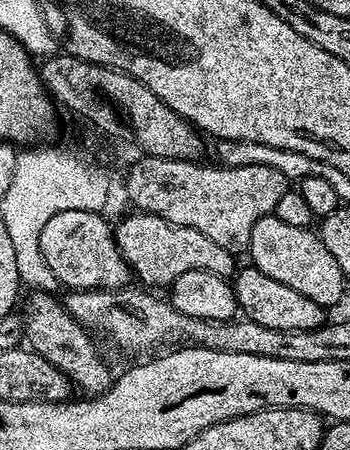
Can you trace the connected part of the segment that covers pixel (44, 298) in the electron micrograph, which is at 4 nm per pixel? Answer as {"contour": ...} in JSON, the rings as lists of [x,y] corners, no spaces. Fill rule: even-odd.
{"contour":[[[34,290],[28,295],[23,309],[23,338],[28,349],[35,351],[43,360],[55,364],[59,372],[63,372],[69,378],[74,387],[81,389],[85,396],[101,394],[111,384],[109,366],[101,359],[93,344],[94,337],[90,331],[72,318],[65,311],[64,301],[53,299],[52,293],[44,290]]]}

